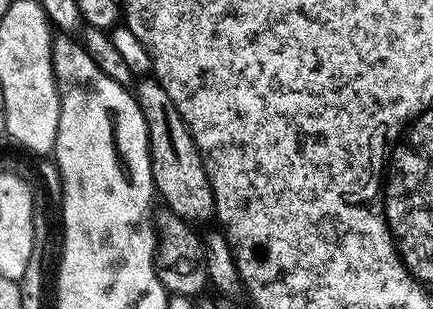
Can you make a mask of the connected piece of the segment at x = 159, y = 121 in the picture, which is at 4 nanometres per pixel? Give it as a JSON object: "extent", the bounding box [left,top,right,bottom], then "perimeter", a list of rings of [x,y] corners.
{"extent":[136,77,215,225],"perimeter":[[[142,77],[137,80],[136,98],[144,113],[148,125],[150,142],[150,160],[154,189],[159,200],[167,203],[169,214],[180,217],[185,223],[199,225],[215,218],[214,194],[210,178],[206,172],[206,160],[203,159],[190,127],[180,117],[174,102],[164,93],[158,80],[153,77]]]}

